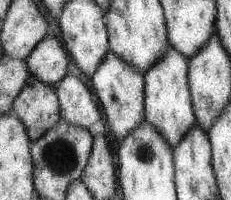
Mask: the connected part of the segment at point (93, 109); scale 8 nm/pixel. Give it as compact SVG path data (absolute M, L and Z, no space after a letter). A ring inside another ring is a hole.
M64 75L53 87L58 98L59 116L69 125L87 129L101 118L93 94L79 78Z

